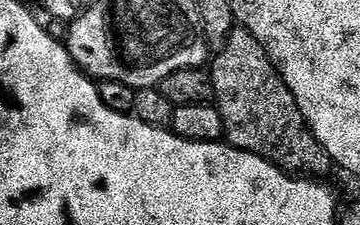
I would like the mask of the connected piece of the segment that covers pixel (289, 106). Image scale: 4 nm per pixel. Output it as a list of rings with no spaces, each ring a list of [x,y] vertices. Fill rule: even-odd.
[[[241,28],[231,30],[221,50],[213,55],[208,73],[214,85],[214,102],[224,120],[226,129],[224,138],[229,145],[268,160],[287,174],[305,176],[311,180],[322,180],[327,177],[325,174],[332,170],[328,152],[324,152],[324,148],[310,131],[310,125],[304,120],[292,92],[284,84],[282,75],[270,61],[266,49],[256,40],[256,36],[252,36]]]

